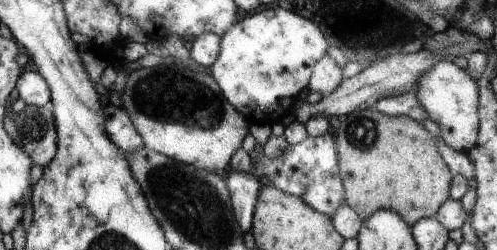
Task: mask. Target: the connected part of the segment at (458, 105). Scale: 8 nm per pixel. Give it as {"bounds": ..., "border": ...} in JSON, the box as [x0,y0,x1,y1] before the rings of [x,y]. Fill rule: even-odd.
{"bounds":[416,62,480,153],"border":[[[439,62],[421,77],[416,89],[421,105],[428,111],[429,117],[436,121],[440,127],[442,141],[454,147],[457,151],[467,153],[476,142],[480,115],[478,112],[478,85],[465,71],[465,67],[453,62]]]}

